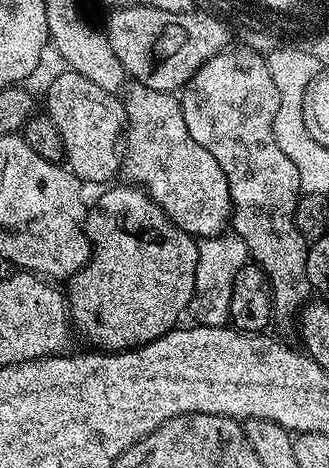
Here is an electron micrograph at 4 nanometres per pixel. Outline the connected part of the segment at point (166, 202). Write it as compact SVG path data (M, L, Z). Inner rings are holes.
M133 82L123 92L122 102L126 120L126 138L122 143L123 178L128 178L125 180L129 184L139 185L187 235L201 240L225 234L232 217L226 173L222 173L222 165L214 161L213 155L190 137L179 98Z

